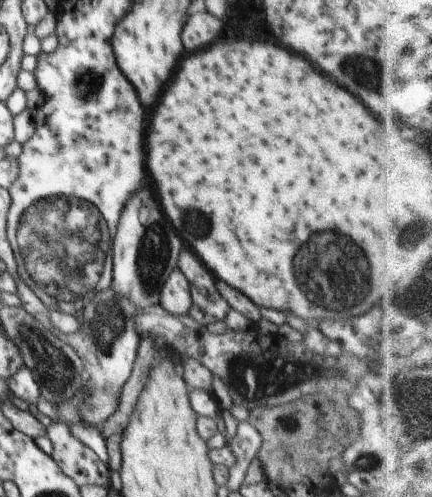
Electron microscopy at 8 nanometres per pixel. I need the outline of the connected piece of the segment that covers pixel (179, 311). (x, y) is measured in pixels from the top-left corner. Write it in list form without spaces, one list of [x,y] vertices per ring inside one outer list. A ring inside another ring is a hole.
[[[180,269],[172,271],[160,291],[160,305],[174,316],[189,314],[192,299],[190,283]]]

